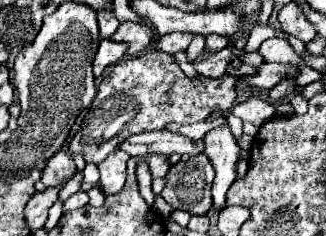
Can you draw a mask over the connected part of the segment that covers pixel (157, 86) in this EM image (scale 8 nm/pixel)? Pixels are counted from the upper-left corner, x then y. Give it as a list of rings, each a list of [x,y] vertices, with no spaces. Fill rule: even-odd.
[[[148,50],[142,56],[120,60],[108,68],[68,150],[80,152],[86,162],[98,164],[110,152],[118,150],[120,142],[132,134],[162,130],[168,122],[196,124],[218,110],[228,116],[232,106],[236,106],[236,78],[232,74],[222,74],[220,78],[188,78],[172,56]]]

